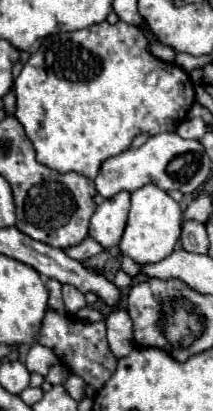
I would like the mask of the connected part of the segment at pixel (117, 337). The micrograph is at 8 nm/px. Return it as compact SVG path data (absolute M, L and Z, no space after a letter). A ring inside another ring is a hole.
M116 309L106 317L106 327L108 327L108 343L112 353L122 359L126 357L134 345L132 345L132 321L128 311Z

